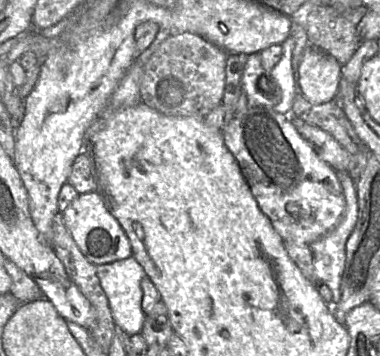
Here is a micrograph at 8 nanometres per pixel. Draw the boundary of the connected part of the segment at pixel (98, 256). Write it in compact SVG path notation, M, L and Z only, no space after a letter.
M98 190L79 194L62 212L64 223L81 253L93 265L109 264L132 256L128 237L109 212Z

